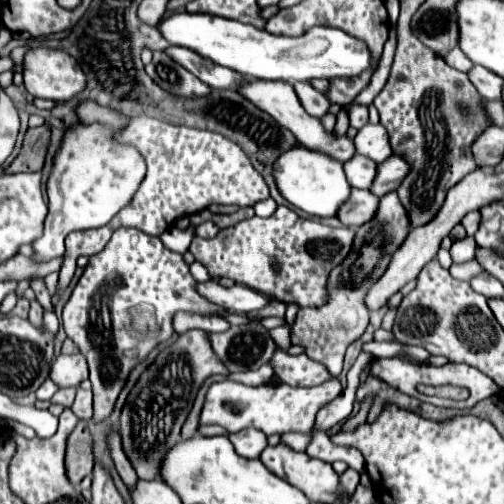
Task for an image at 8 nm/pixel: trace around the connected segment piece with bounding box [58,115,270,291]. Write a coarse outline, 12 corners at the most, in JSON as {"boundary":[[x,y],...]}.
{"boundary":[[138,115],[114,133],[148,165],[108,225],[72,231],[58,291],[118,227],[160,237],[210,205],[270,197],[234,141]]}

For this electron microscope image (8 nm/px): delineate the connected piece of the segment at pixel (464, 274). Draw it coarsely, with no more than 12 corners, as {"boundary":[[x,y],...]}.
{"boundary":[[476,258],[449,268],[455,279],[470,280],[483,272]]}

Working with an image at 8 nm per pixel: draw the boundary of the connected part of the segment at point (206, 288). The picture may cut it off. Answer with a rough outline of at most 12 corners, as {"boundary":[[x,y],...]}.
{"boundary":[[198,283],[212,303],[238,313],[270,305],[264,293],[246,285]]}

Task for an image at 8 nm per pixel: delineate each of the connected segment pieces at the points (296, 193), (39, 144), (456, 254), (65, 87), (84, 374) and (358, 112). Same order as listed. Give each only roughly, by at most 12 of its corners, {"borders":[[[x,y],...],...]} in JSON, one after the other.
{"borders":[[[290,149],[274,179],[294,207],[336,217],[352,187],[342,163]],[[50,127],[28,129],[6,173],[42,171]],[[474,237],[454,241],[450,249],[454,263],[472,259]],[[64,51],[26,53],[24,85],[34,97],[70,101],[84,71]],[[58,355],[50,379],[76,387],[88,379],[84,355]],[[350,105],[350,127],[362,129],[368,123],[368,107]]]}

